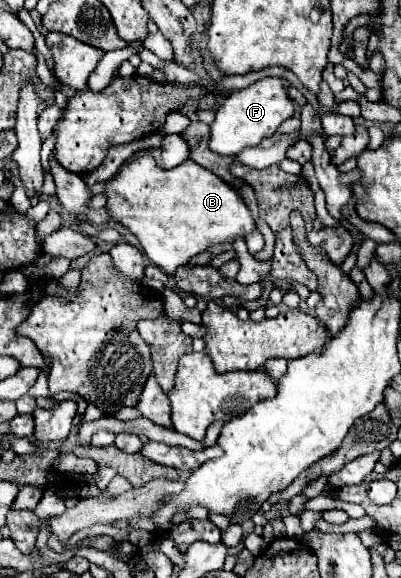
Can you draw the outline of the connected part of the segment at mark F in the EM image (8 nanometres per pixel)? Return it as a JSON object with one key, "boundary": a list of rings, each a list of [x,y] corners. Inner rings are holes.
{"boundary":[[[261,78],[255,84],[235,90],[225,98],[225,102],[217,108],[215,120],[211,124],[211,136],[209,136],[209,148],[223,156],[233,156],[241,152],[245,146],[257,146],[263,138],[269,138],[275,134],[279,124],[293,116],[295,108],[285,92],[287,80],[283,78]]]}

